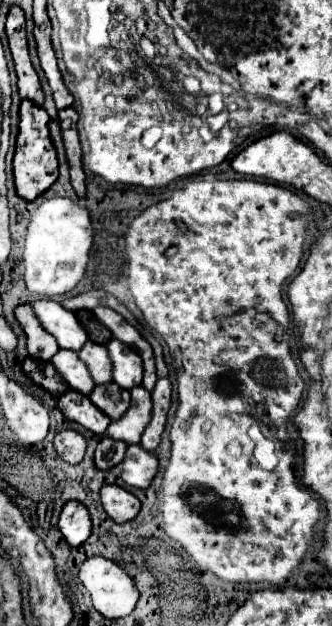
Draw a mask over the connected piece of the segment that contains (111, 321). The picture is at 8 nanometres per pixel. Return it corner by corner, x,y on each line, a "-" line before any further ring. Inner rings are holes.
97,307
95,309
95,315
97,319
123,343
127,343
129,347
137,349
137,353
141,355
143,359
143,367
145,367
145,373
143,373
143,387
147,391
153,391
155,387
155,381
157,381
157,375
155,375
155,357
153,357
153,347
141,337
141,333
129,325
117,311
109,309
109,307

